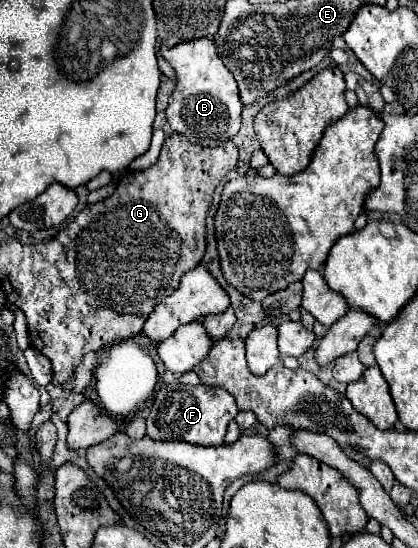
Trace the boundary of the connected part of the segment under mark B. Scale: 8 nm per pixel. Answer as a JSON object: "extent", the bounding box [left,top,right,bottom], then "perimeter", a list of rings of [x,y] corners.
{"extent":[162,38,242,148],"perimeter":[[[196,38],[178,44],[176,48],[162,48],[162,56],[178,74],[178,84],[168,100],[166,118],[170,128],[192,140],[192,144],[216,148],[238,134],[242,102],[238,84],[232,72],[220,60],[216,42],[212,38]]]}

